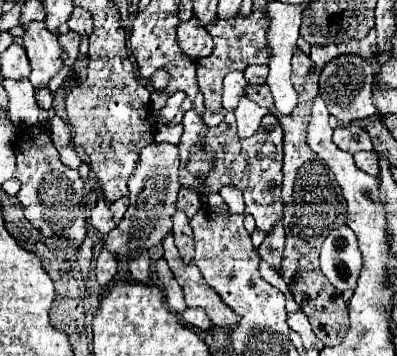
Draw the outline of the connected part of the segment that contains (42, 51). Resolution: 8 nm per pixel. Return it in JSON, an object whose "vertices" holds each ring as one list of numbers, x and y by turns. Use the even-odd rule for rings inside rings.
{"vertices":[[27,22,23,24,23,30,23,48,27,50,33,68,29,80,37,88,39,84,47,84,63,66,63,48,57,42,57,34,49,32,45,22]]}

